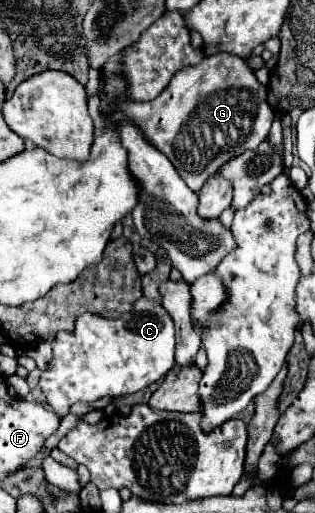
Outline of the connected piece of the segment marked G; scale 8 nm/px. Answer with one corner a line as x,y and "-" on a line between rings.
216,53
210,57
204,57
198,65
180,69
176,77
168,83
168,89
160,93
160,97
152,101
128,101
128,105
122,107
122,113
130,117
146,135
146,139
164,153
180,177
194,189
200,191
208,177
212,177
224,163
238,157
240,153
248,149
256,149
260,141
266,139
272,125
272,109
266,101
266,87
260,85
254,77
254,73
248,69
246,61
232,55
232,53

